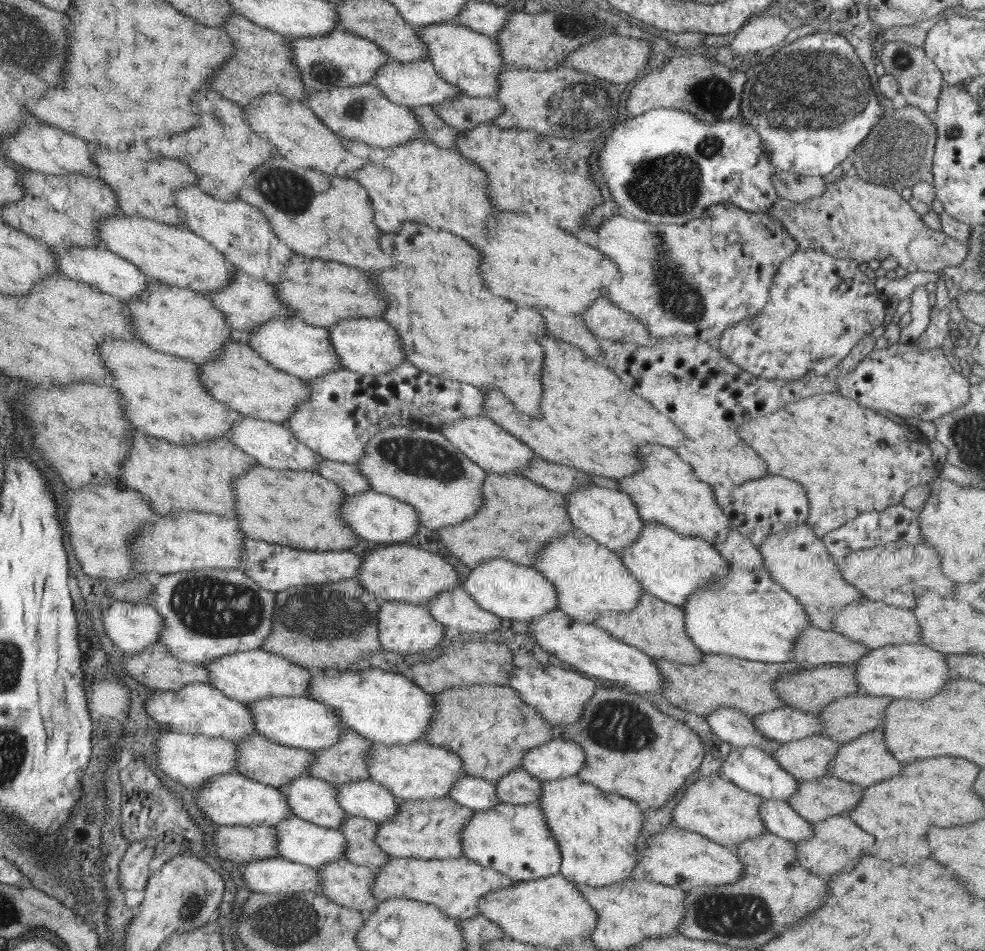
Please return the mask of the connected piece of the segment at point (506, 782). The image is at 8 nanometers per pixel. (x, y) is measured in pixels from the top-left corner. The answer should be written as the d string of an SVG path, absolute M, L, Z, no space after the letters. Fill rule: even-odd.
M516 768L503 776L496 784L496 794L502 803L537 804L543 784L522 768Z

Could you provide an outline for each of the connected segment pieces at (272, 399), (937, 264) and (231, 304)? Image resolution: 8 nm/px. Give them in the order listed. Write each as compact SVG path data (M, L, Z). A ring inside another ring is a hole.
M228 341L223 352L221 352L221 356L217 356L217 358L213 358L210 362L206 362L206 365L198 366L199 377L203 379L204 386L207 387L208 392L221 403L240 411L243 416L284 425L295 413L295 410L299 406L303 406L311 397L311 390L305 381L296 378L295 375L286 374L282 370L272 367L267 359L264 359L252 347L235 341Z
M861 144L856 146L853 172L826 183L827 189L820 196L800 203L792 203L779 196L768 214L780 221L784 230L799 244L799 249L804 251L825 251L836 258L856 259L859 263L882 261L893 256L899 266L910 273L938 273L964 261L968 246L944 232L930 230L900 195L899 181L864 181L870 176L862 164L863 151Z
M236 270L233 280L225 288L208 292L206 296L223 311L231 328L236 330L248 330L252 333L269 320L294 317L293 310L279 298L276 285L240 270Z

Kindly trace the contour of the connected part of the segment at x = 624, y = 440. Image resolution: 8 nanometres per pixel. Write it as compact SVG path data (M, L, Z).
M550 335L548 338L550 338L548 340L550 354L544 360L544 370L542 370L544 394L541 396L539 406L542 417L523 413L495 386L489 386L483 391L486 398L483 408L485 416L528 445L536 457L578 469L587 475L595 474L618 479L628 477L643 468L643 460L637 457L639 448L645 445L660 445L676 449L687 442L687 436L668 417L664 417L647 400L630 390L608 366L599 360L586 357L579 348Z

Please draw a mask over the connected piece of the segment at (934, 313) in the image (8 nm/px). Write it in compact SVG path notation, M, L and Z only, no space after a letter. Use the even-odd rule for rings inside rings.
M950 305L940 311L934 310L932 307L928 328L913 342L914 347L918 350L928 350L944 346L948 338L955 334L954 323L949 314Z

